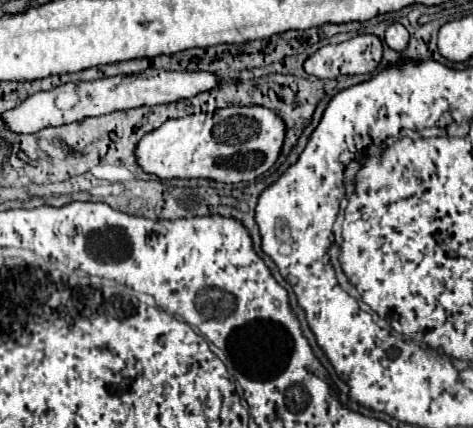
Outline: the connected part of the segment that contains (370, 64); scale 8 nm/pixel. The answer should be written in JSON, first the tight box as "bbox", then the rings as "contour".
{"bbox":[303,34,381,80],"contour":[[[361,34],[341,44],[321,46],[305,60],[303,70],[321,80],[337,78],[339,74],[365,74],[375,70],[381,54],[381,40],[373,34]]]}

